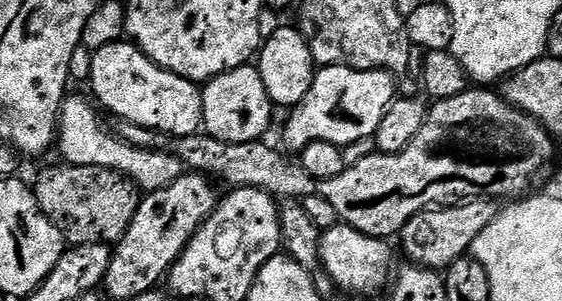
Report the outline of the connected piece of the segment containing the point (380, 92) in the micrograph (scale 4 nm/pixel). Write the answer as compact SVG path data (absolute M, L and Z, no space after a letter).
M318 67L308 97L289 112L282 139L300 153L310 143L328 141L339 145L354 143L359 138L374 138L384 113L396 98L395 76L389 71L361 71L351 67Z

